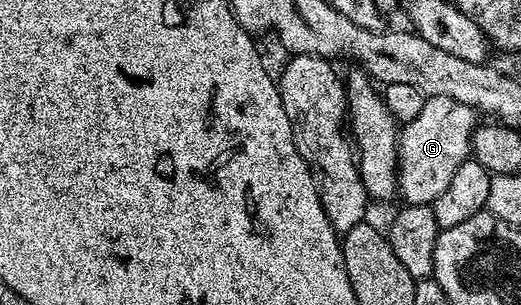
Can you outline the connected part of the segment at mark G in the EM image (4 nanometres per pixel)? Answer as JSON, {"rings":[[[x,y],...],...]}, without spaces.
{"rings":[[[450,97],[425,98],[418,117],[399,128],[396,141],[396,186],[408,205],[431,205],[458,173],[458,165],[472,153],[472,132],[478,126],[477,112]]]}

